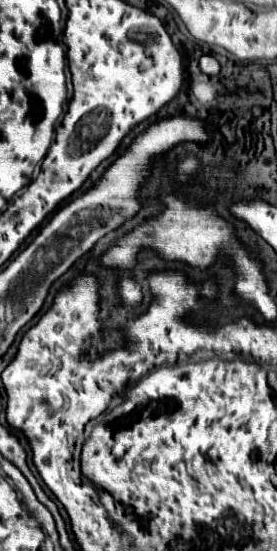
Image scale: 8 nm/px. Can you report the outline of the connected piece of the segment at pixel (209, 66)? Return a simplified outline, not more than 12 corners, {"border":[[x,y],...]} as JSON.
{"border":[[211,55],[199,59],[199,67],[208,76],[216,76],[221,69]]}

